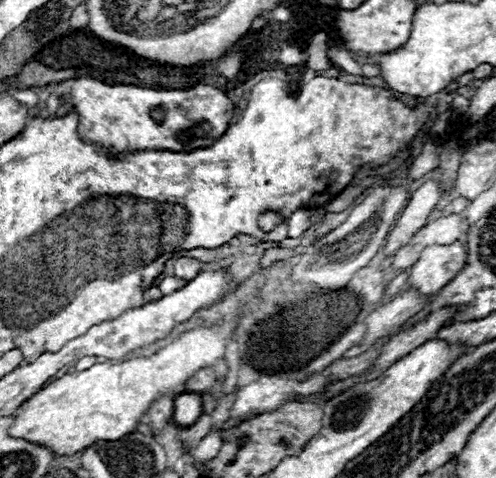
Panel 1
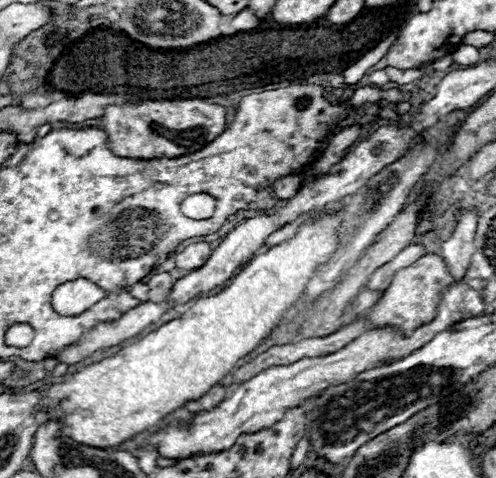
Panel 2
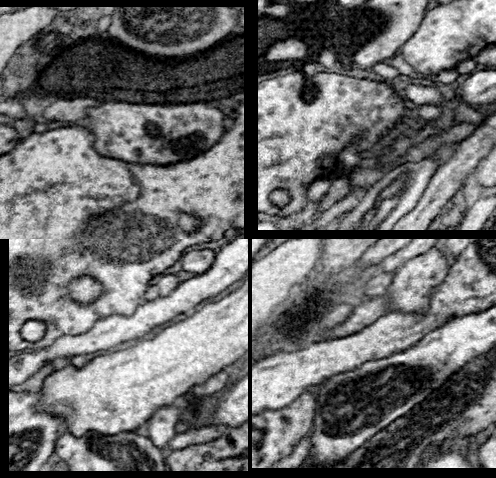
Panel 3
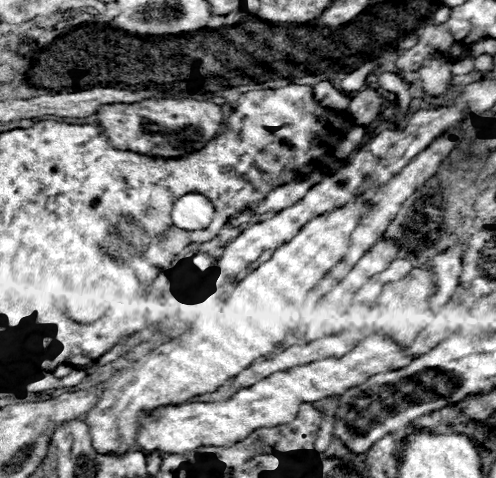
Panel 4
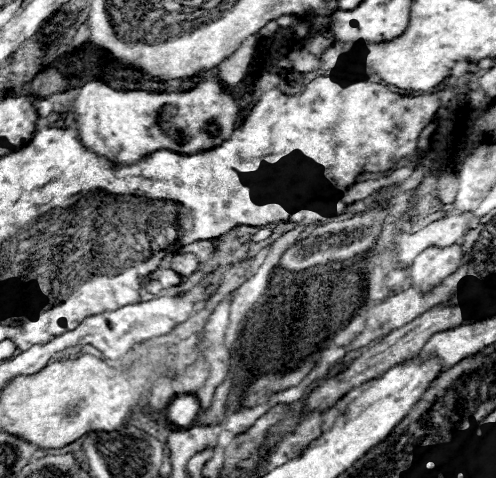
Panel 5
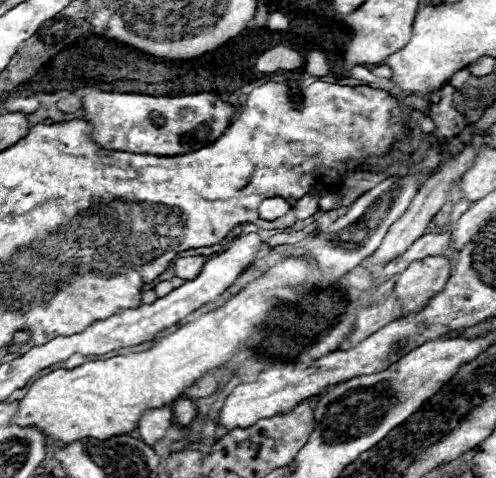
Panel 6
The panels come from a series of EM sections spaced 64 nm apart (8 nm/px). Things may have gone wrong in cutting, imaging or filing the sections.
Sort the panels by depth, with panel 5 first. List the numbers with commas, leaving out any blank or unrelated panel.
5, 1, 6, 3, 2, 4

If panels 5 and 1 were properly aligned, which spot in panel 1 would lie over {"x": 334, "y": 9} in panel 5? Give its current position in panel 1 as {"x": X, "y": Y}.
{"x": 336, "y": 6}

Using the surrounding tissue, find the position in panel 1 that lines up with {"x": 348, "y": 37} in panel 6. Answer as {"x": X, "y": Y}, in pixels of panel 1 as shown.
{"x": 349, "y": 35}

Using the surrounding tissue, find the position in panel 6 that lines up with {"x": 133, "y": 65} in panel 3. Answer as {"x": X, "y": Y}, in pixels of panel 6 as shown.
{"x": 137, "y": 58}

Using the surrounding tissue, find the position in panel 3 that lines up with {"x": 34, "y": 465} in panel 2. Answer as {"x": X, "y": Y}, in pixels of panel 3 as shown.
{"x": 57, "y": 461}

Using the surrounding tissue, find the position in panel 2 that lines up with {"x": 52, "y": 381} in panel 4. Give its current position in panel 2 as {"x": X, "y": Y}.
{"x": 34, "y": 374}

